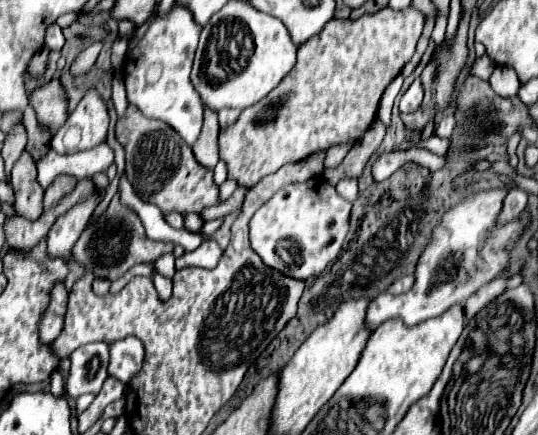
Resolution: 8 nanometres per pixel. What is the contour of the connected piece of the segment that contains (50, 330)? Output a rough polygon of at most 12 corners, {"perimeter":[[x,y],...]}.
{"perimeter":[[57,282],[39,320],[39,338],[53,342],[63,328],[67,290]]}

